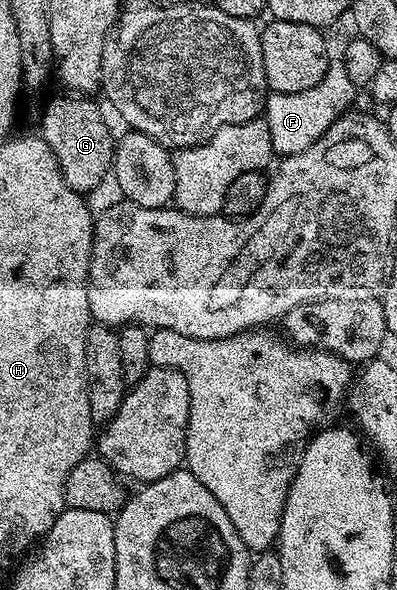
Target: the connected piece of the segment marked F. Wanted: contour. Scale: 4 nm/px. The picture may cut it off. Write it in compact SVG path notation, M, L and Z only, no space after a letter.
M336 59L329 64L326 75L310 91L298 91L297 93L273 93L269 92L264 99L264 111L262 120L270 127L270 143L273 154L281 158L290 155L298 155L306 151L331 125L343 117L353 108L352 100L358 93L358 86L350 83L350 74L346 71L343 60Z

